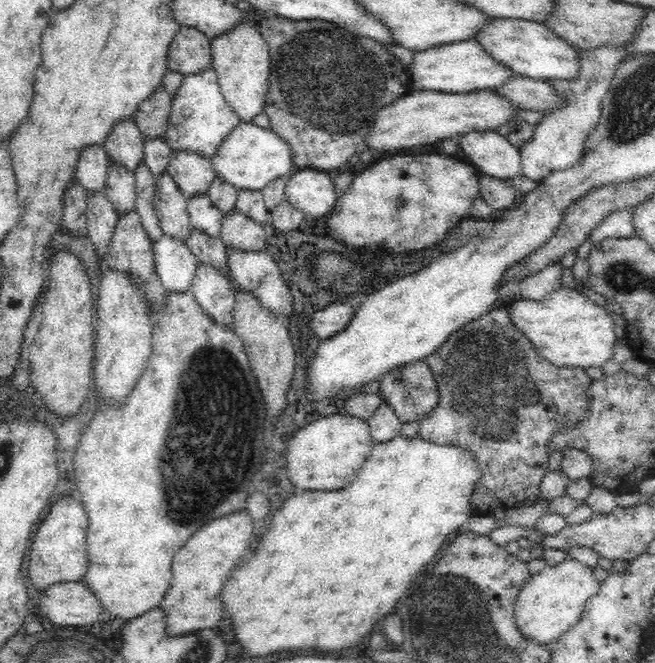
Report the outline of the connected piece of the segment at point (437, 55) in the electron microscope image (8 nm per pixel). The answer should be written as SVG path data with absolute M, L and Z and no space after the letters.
M472 36L468 40L439 44L413 52L413 61L406 66L410 90L428 90L462 94L499 87L516 75L511 68L496 62Z

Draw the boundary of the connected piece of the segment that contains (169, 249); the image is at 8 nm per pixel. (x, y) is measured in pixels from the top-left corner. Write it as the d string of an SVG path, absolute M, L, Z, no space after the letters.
M166 233L152 246L155 269L169 292L188 292L199 262L185 241Z

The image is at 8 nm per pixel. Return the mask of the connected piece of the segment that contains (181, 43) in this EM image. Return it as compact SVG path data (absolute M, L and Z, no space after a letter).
M181 26L167 54L168 70L191 75L209 69L212 60L210 41L197 28Z

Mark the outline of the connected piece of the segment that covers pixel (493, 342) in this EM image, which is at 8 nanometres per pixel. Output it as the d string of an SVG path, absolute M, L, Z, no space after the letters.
M507 308L490 310L464 325L424 360L434 376L440 398L436 408L418 421L417 436L473 454L479 479L470 498L472 514L490 516L498 510L525 507L527 500L538 500L541 480L549 471L548 440L560 427L575 425L587 415L587 386L593 379L587 376L586 370L558 367L540 356L524 333L512 325Z

